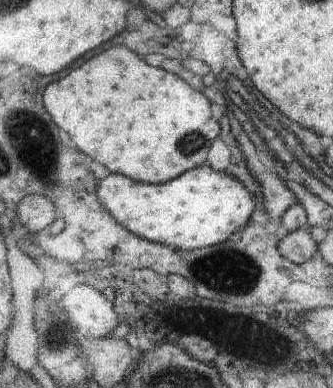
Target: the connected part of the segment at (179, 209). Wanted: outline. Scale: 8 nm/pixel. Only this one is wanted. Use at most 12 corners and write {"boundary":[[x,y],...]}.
{"boundary":[[207,164],[161,185],[109,173],[106,210],[187,251],[228,242],[258,208]]}

